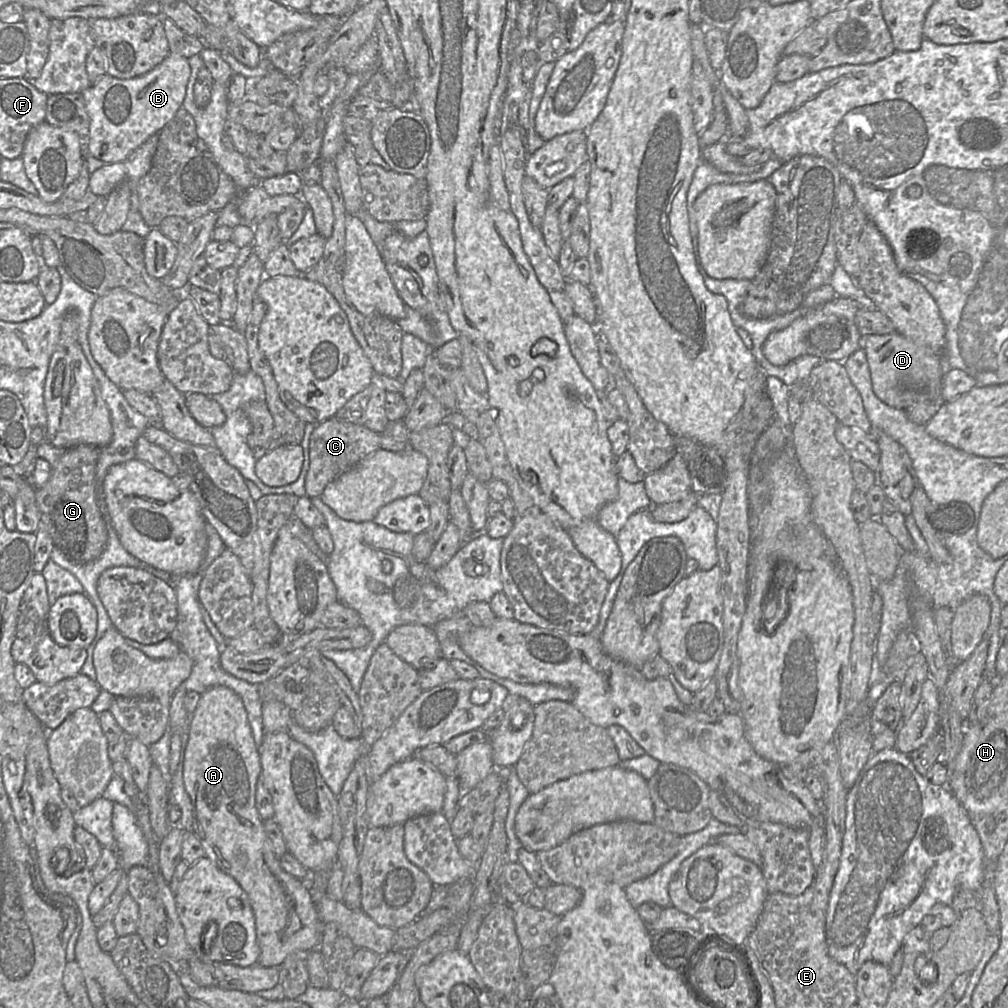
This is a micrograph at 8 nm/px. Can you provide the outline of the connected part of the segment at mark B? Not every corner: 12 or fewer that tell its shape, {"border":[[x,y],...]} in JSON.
{"border":[[188,59],[81,93],[88,153],[124,162],[175,116]]}

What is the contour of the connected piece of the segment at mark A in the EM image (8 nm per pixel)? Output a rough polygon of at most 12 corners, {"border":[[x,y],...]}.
{"border":[[202,693],[183,769],[191,831],[246,892],[258,963],[318,948],[309,890],[255,800],[242,699]]}

